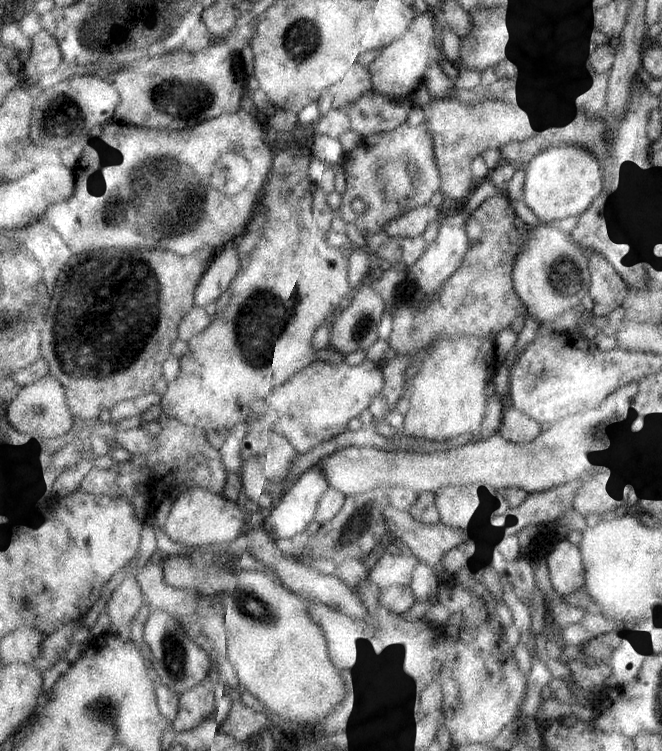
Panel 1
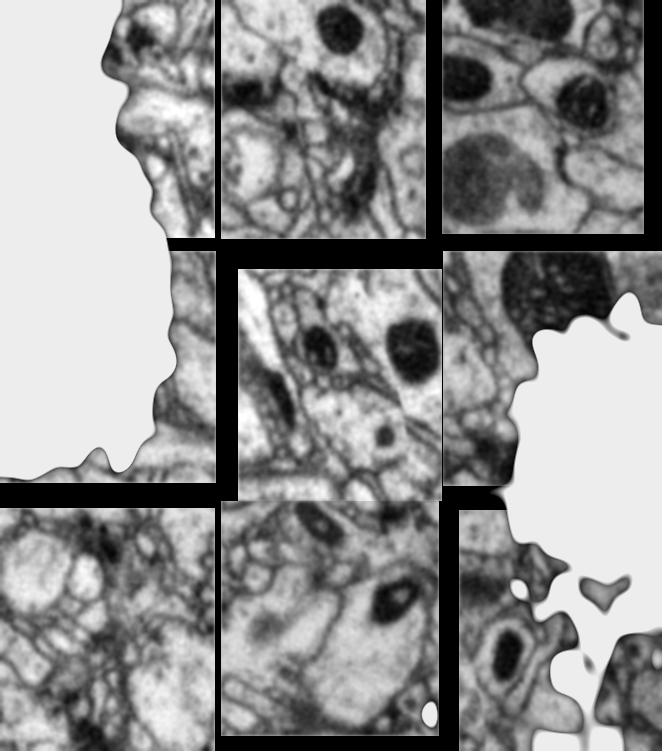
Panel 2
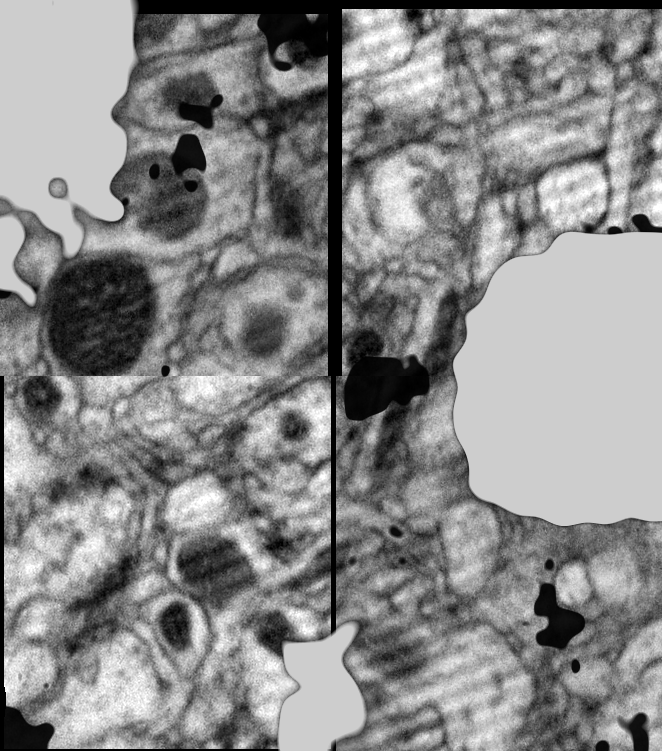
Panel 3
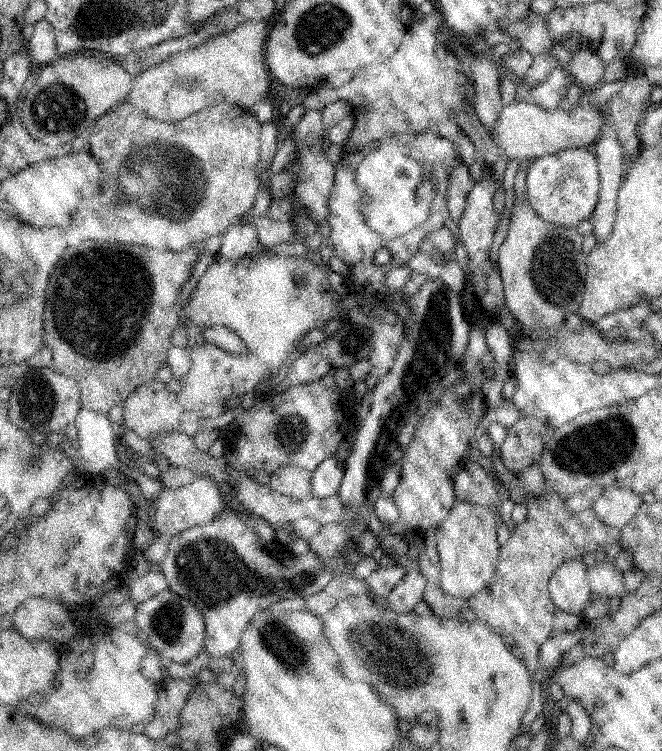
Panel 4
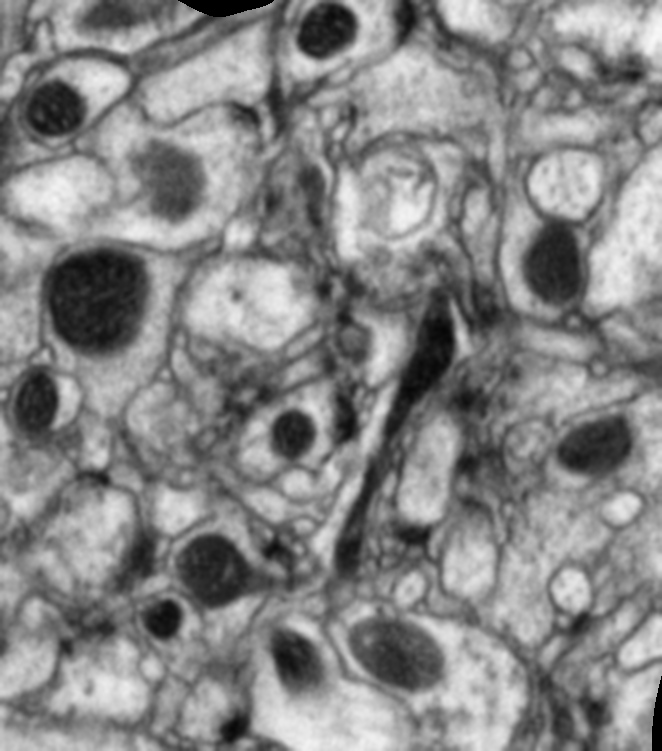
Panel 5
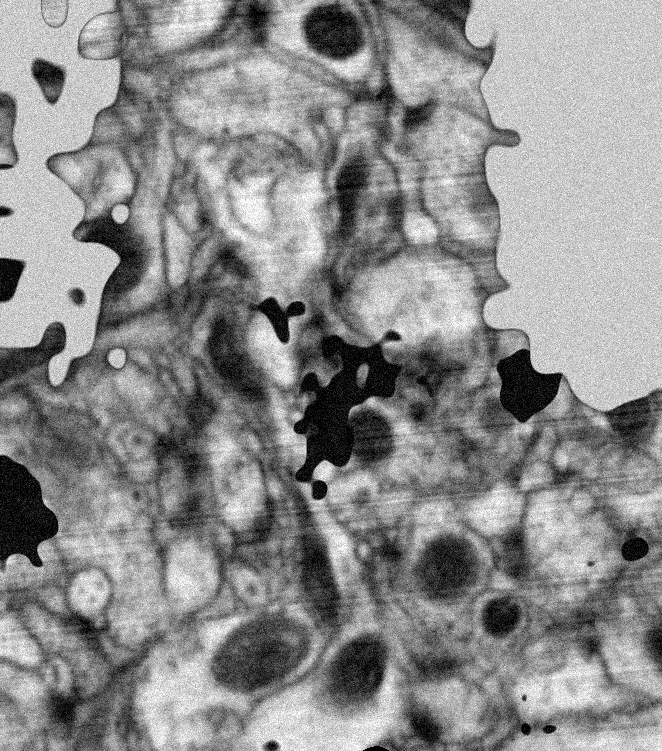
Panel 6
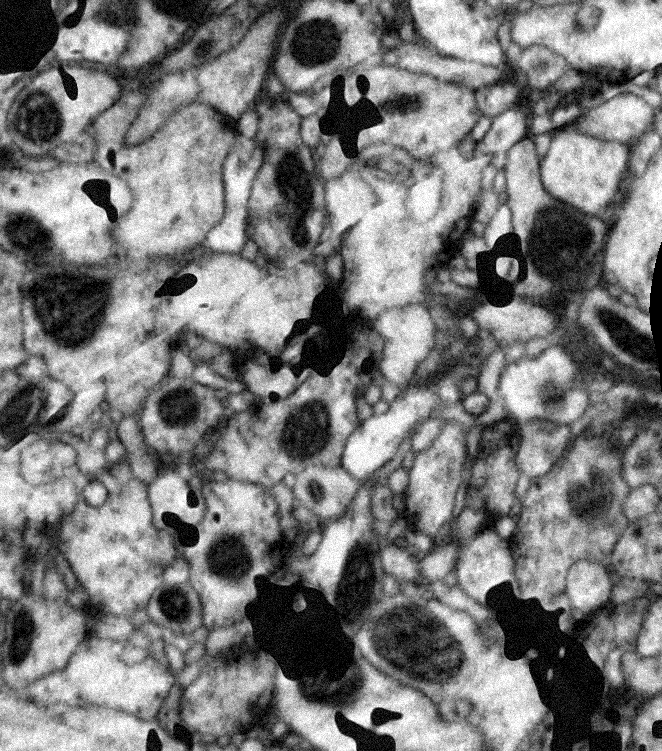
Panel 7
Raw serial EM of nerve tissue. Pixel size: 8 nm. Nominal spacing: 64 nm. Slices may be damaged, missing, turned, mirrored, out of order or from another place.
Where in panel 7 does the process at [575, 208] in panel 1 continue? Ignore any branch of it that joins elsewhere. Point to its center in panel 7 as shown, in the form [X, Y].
[579, 169]

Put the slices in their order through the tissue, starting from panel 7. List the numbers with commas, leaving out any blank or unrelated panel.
7, 6, 5, 4, 3, 2, 1

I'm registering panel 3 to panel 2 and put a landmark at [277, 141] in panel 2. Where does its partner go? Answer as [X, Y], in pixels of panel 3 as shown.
[375, 173]

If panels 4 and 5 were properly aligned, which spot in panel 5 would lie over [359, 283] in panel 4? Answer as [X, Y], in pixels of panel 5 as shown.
[359, 283]

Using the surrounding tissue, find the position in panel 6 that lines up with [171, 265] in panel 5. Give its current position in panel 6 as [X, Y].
[490, 265]

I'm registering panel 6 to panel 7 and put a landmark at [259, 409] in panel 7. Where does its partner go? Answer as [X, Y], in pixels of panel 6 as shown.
[416, 418]

